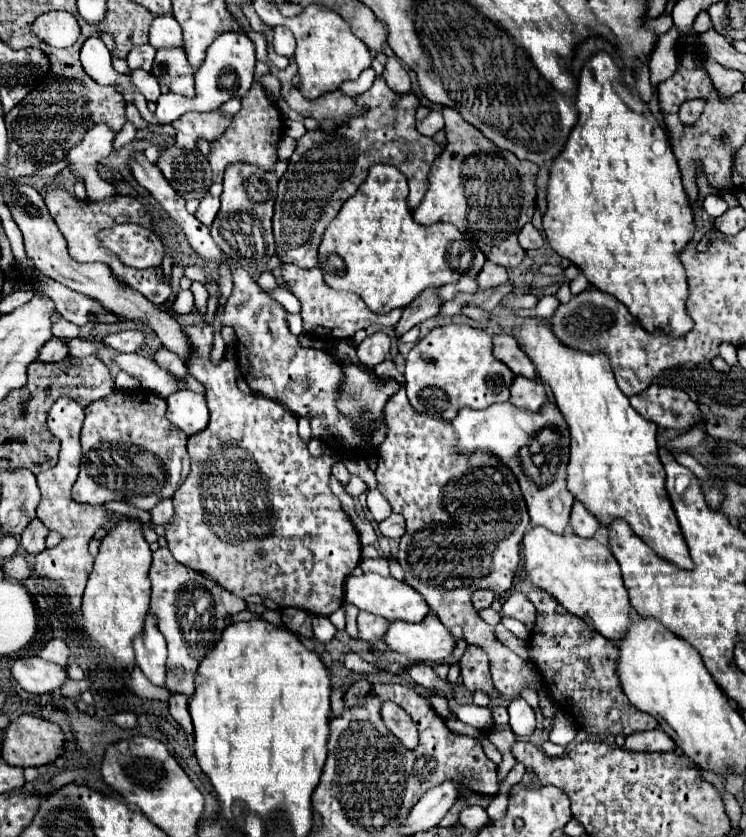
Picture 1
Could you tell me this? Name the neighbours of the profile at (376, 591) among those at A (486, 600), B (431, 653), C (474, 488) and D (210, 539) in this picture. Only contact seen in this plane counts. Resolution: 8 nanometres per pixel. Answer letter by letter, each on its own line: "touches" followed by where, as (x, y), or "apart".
A: apart
B: touches (409, 621)
C: touches (419, 594)
D: touches (343, 586)

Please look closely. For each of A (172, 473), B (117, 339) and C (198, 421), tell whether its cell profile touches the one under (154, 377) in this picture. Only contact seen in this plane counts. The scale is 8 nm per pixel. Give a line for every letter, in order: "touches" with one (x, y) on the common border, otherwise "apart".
A: touches (153, 392)
B: touches (127, 352)
C: touches (174, 392)

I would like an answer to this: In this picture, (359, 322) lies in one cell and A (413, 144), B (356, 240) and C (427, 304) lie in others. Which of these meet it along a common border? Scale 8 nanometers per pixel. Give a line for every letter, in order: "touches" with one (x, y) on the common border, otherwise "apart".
A: touches (299, 266)
B: touches (355, 294)
C: touches (400, 317)

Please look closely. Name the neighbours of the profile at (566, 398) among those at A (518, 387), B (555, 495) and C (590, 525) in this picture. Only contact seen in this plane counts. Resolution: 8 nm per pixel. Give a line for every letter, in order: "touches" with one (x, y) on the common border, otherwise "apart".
A: touches (546, 387)
B: touches (568, 446)
C: touches (589, 511)

